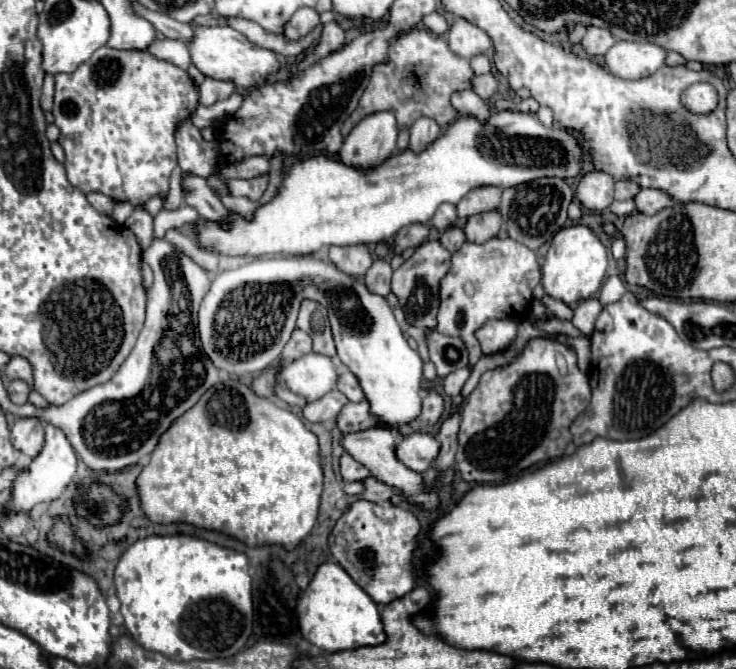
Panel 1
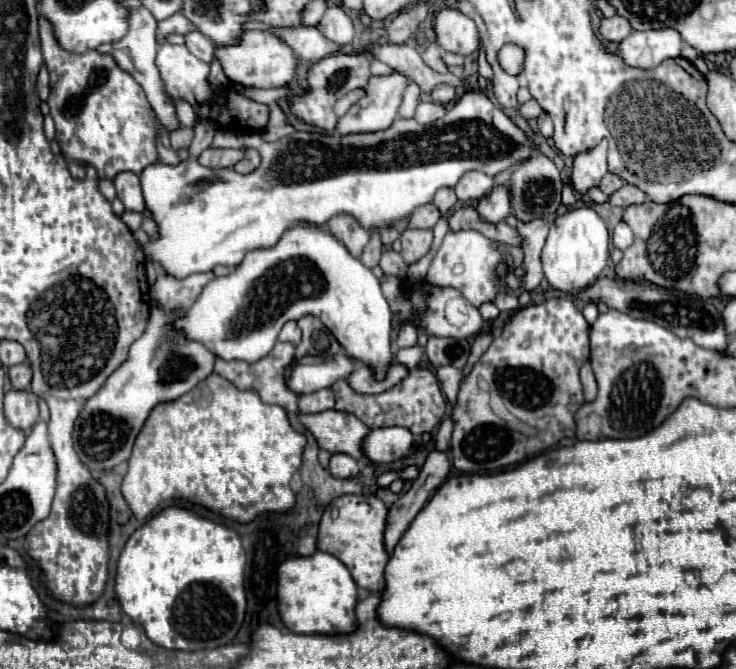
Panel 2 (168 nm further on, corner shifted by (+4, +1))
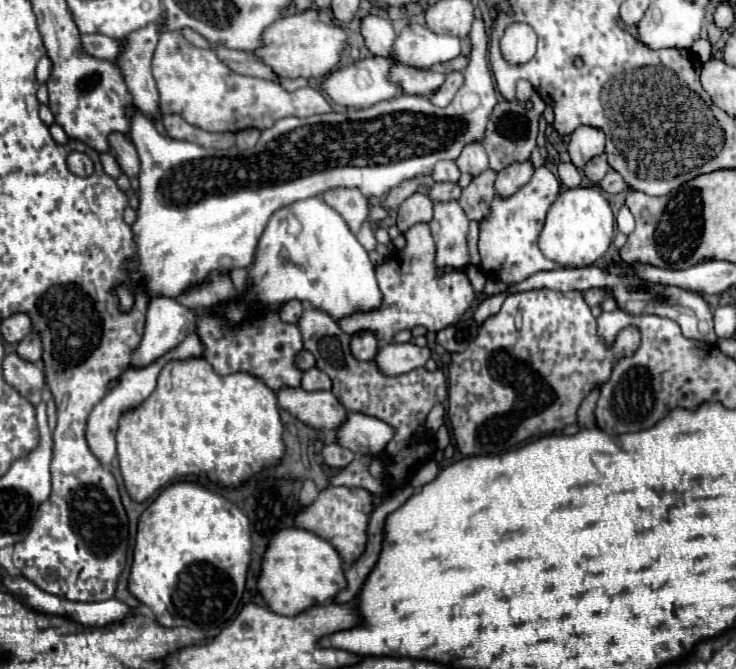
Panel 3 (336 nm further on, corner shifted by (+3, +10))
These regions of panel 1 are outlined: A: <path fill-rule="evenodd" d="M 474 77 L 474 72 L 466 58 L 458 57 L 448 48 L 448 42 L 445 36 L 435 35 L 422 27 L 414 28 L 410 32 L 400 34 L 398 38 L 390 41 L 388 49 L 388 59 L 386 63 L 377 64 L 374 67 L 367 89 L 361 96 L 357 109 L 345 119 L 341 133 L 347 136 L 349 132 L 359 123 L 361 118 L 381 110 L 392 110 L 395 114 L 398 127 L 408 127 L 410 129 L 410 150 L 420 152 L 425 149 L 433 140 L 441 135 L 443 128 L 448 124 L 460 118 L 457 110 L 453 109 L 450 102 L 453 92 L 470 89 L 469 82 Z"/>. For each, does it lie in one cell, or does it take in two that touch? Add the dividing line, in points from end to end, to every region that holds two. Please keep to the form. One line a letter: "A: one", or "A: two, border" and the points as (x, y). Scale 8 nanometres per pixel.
A: two, border (409, 128), (423, 115), (432, 117), (442, 128)

